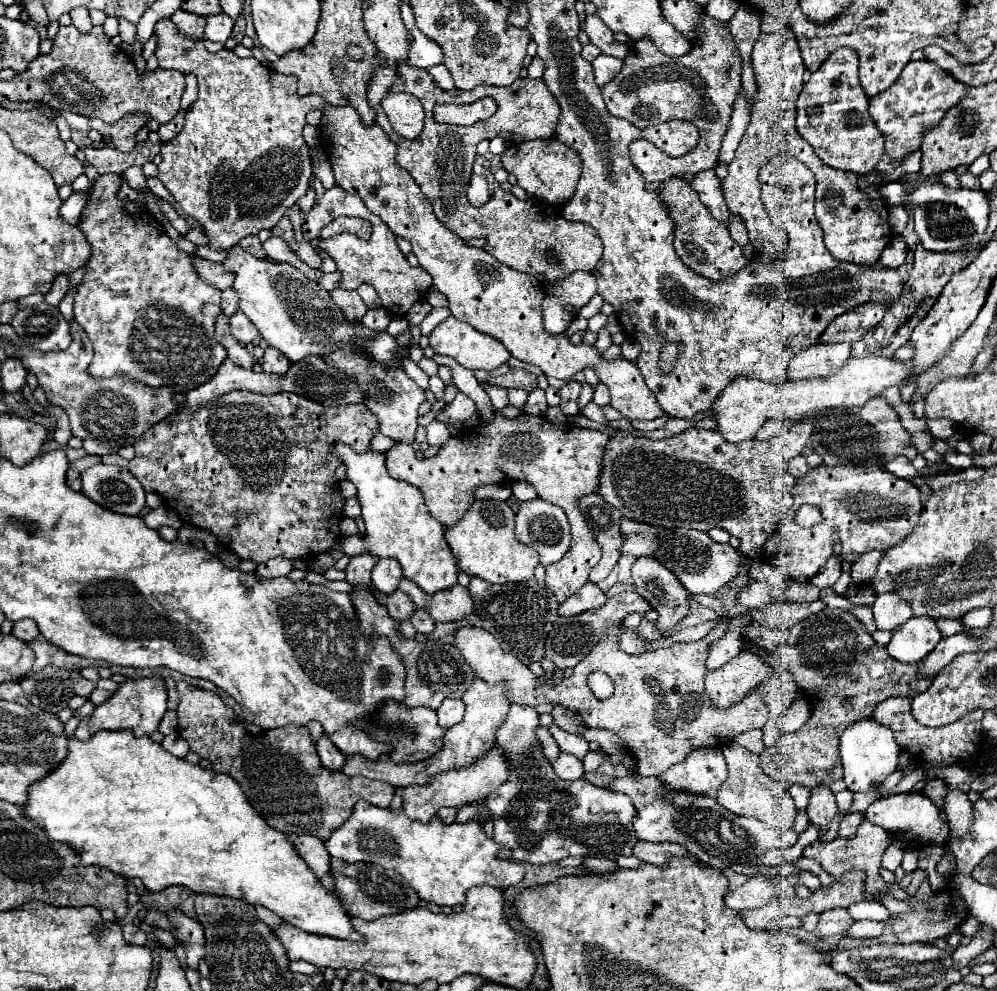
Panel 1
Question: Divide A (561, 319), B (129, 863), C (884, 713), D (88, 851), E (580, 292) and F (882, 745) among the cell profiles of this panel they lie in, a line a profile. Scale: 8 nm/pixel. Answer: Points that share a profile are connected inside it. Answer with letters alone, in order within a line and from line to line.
A E
B D
C
F

